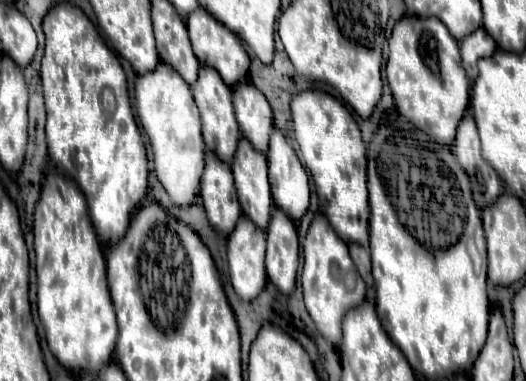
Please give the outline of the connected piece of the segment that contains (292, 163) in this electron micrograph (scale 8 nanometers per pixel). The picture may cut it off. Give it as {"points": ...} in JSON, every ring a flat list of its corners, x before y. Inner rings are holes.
{"points":[[278,128,272,130,268,144,268,176,274,204,294,220,302,218,310,200,308,174,288,138]]}

